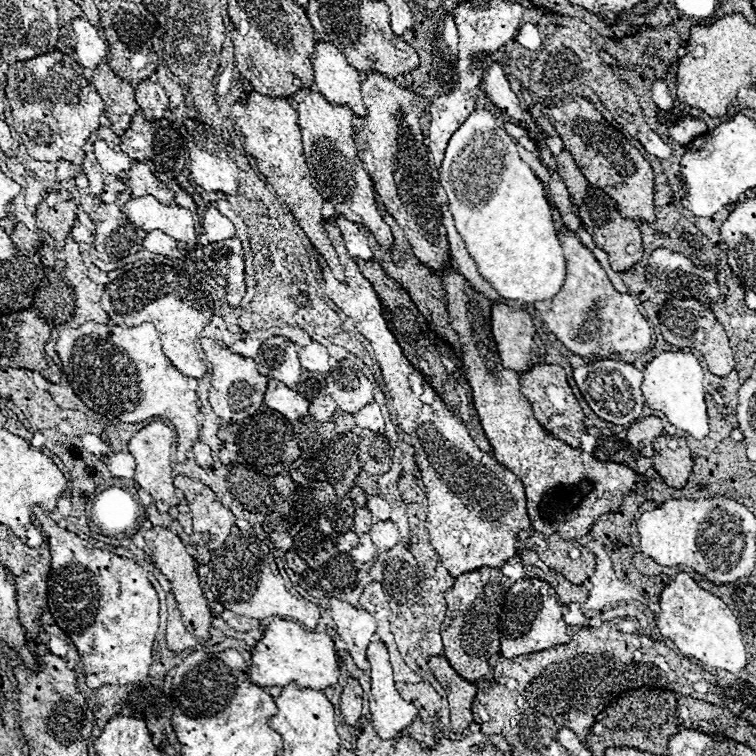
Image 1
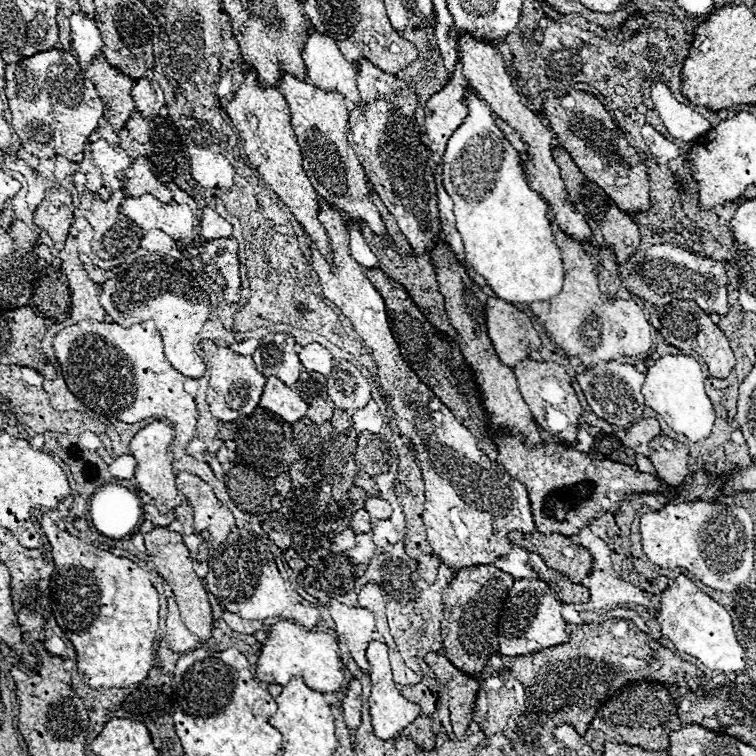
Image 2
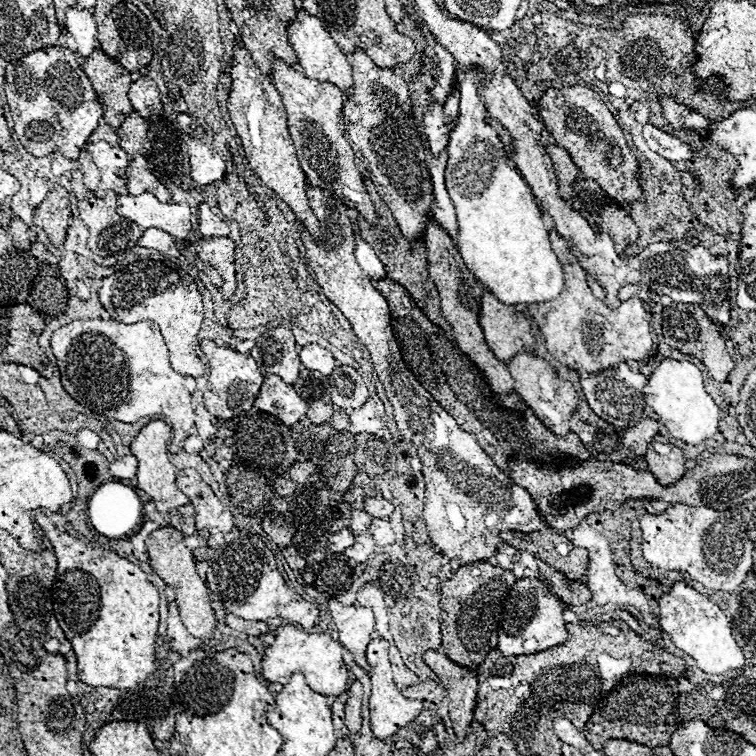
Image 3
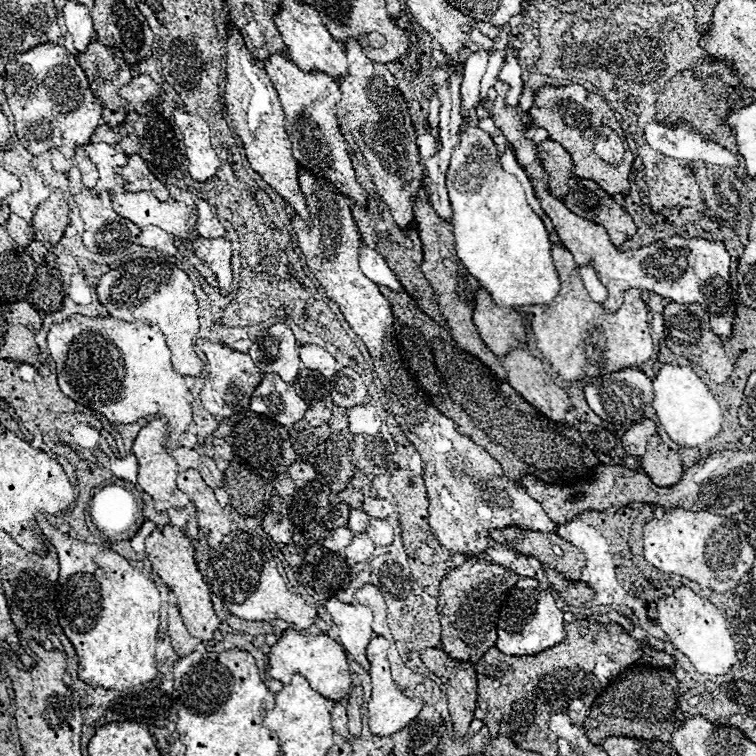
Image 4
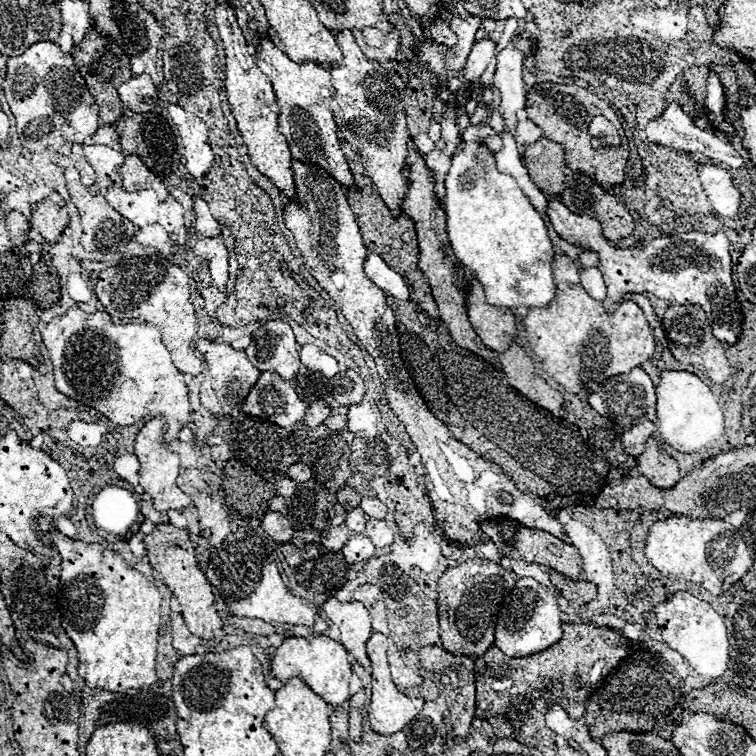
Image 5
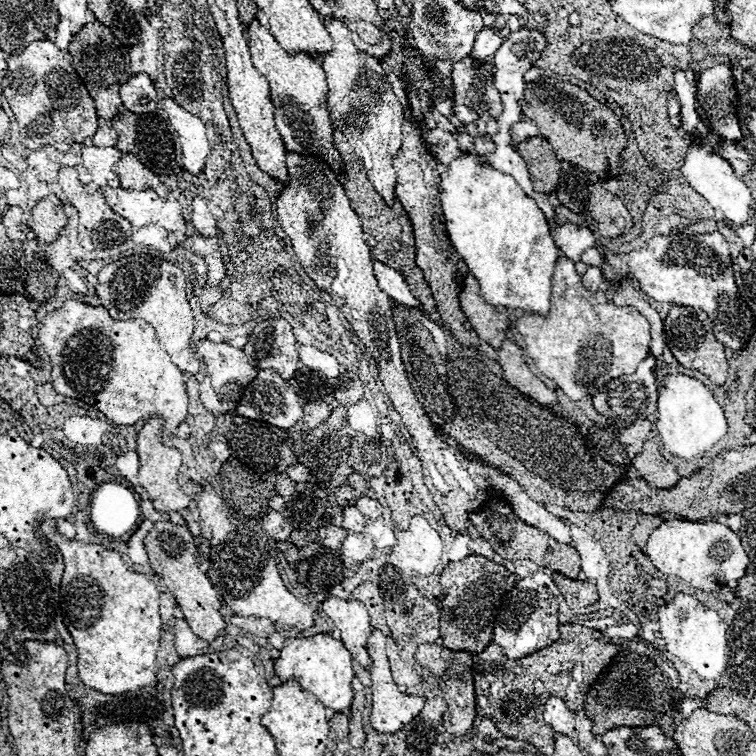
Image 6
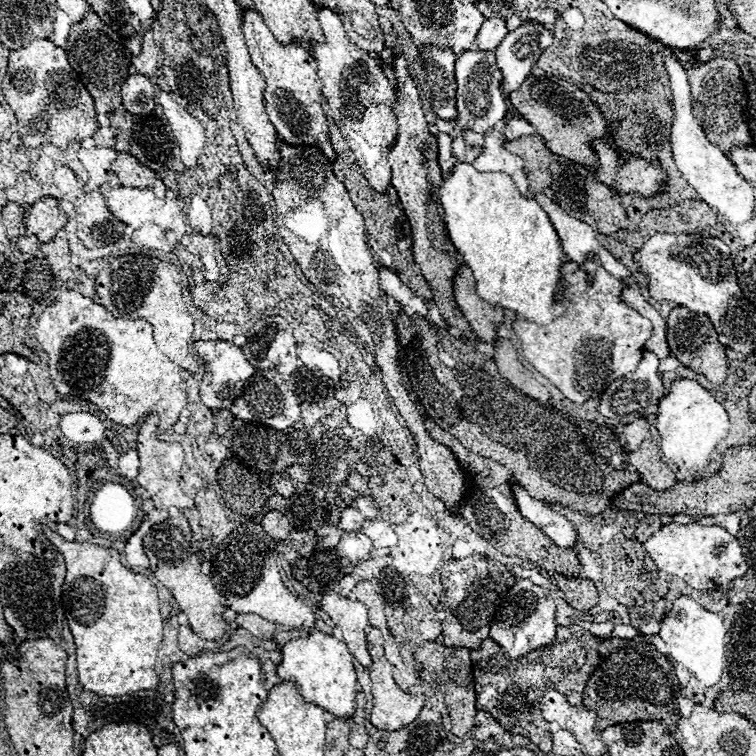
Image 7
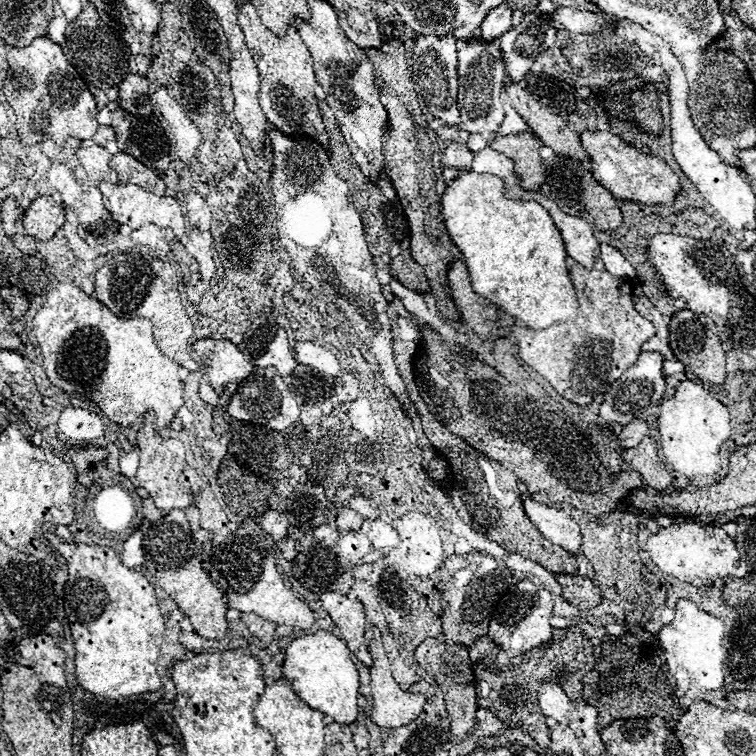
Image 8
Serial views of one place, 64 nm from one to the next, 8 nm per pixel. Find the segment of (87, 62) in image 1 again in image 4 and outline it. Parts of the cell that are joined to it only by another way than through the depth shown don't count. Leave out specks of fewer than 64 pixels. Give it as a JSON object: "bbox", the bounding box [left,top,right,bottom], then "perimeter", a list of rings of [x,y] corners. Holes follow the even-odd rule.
{"bbox":[62,2,96,52],"perimeter":[[[68,2],[62,12],[64,26],[74,38],[74,46],[78,52],[84,52],[90,44],[90,40],[96,40],[94,22],[90,18],[90,10],[78,2]]]}

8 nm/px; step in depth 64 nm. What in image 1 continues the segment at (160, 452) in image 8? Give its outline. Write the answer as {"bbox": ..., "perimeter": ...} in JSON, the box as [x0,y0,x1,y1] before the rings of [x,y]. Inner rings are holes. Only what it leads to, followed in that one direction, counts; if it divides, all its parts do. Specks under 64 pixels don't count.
{"bbox":[128,422,186,512],"perimeter":[[[152,422],[152,424],[144,426],[128,442],[128,450],[136,458],[134,482],[140,488],[144,488],[154,498],[154,504],[156,504],[156,508],[160,512],[168,512],[172,506],[178,506],[178,504],[186,502],[184,494],[180,490],[176,490],[174,484],[172,484],[174,474],[172,474],[172,466],[170,464],[172,464],[172,450],[174,450],[174,446],[176,446],[176,432],[170,430],[162,422]]]}

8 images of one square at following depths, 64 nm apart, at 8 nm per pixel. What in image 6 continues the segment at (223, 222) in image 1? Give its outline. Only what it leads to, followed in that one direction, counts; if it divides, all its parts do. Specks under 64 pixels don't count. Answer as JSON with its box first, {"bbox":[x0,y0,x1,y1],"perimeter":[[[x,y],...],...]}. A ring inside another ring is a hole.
{"bbox":[192,196,218,234],"perimeter":[[[196,196],[192,202],[192,226],[200,232],[200,234],[218,234],[216,228],[216,220],[210,214],[206,200],[202,196]]]}

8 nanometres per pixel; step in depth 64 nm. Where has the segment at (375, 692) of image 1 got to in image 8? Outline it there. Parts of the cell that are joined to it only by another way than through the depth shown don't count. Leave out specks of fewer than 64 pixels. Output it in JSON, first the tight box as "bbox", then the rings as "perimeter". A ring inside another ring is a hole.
{"bbox":[366,642,426,728],"perimeter":[[[366,642],[370,656],[372,656],[372,666],[370,666],[370,688],[372,688],[372,698],[374,698],[374,708],[372,708],[372,722],[380,728],[398,728],[398,726],[406,726],[410,722],[414,722],[418,718],[418,714],[422,712],[422,706],[426,702],[426,696],[422,694],[410,694],[410,692],[402,692],[400,686],[394,682],[392,678],[392,670],[390,670],[390,662],[384,654],[382,642]]]}

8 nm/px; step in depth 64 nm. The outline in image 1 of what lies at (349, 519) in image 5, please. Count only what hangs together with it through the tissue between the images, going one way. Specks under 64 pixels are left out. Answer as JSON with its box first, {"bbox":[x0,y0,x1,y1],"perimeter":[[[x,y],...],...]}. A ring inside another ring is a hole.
{"bbox":[354,508,374,536],"perimeter":[[[356,508],[356,516],[354,516],[354,532],[360,536],[360,534],[366,534],[370,532],[370,528],[374,526],[374,518],[372,514],[366,510],[366,508]]]}

